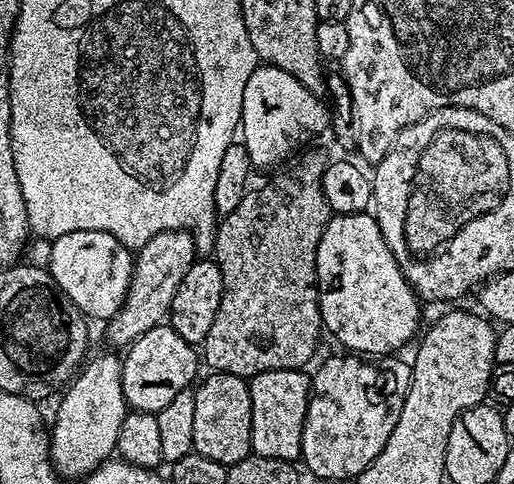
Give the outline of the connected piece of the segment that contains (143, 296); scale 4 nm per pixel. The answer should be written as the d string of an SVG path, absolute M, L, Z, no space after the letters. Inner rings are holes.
M166 230L138 247L125 300L106 323L108 340L115 346L126 348L145 332L149 332L149 328L160 325L170 315L177 284L181 284L185 272L189 272L196 261L195 240L185 230Z

